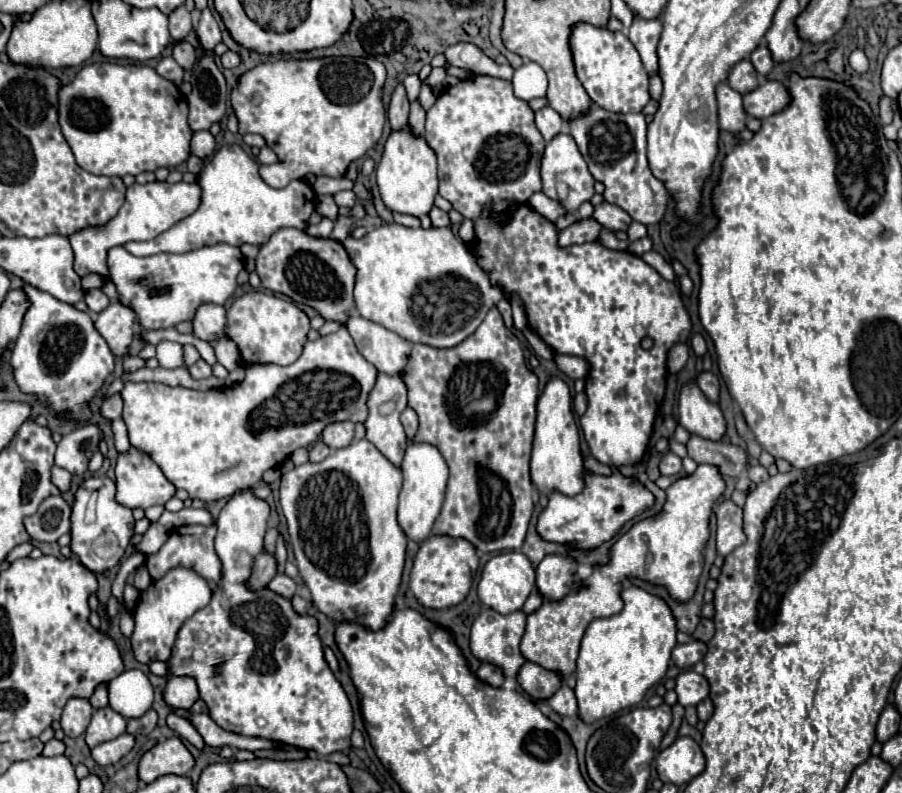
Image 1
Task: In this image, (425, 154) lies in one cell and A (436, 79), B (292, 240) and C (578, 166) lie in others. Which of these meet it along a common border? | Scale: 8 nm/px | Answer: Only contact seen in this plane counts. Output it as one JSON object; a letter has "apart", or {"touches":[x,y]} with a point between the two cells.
{"A":"apart","B":"apart","C":"apart"}

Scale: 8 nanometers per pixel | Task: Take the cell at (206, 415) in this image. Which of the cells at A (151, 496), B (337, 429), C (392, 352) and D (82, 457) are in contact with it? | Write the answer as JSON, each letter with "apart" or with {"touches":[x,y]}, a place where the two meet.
{"A":{"touches":[156,465]},"B":{"touches":[336,421]},"C":{"touches":[359,351]},"D":"apart"}

